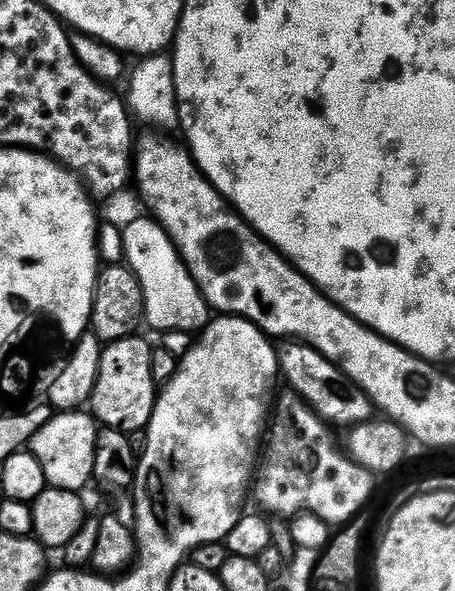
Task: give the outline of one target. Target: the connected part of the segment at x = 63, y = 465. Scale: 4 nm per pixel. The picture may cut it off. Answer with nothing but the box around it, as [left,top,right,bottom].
[29,411,100,493]

